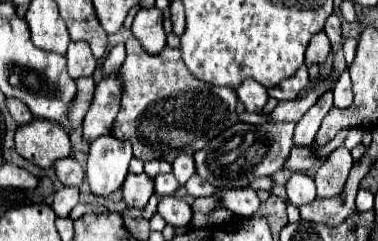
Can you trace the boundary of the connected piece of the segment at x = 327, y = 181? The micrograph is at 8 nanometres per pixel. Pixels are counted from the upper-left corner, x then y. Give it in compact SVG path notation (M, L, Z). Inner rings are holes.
M345 147L335 149L313 175L315 185L317 185L317 195L319 197L339 195L345 187L351 167L353 167L353 157L351 157L349 149L345 149Z

